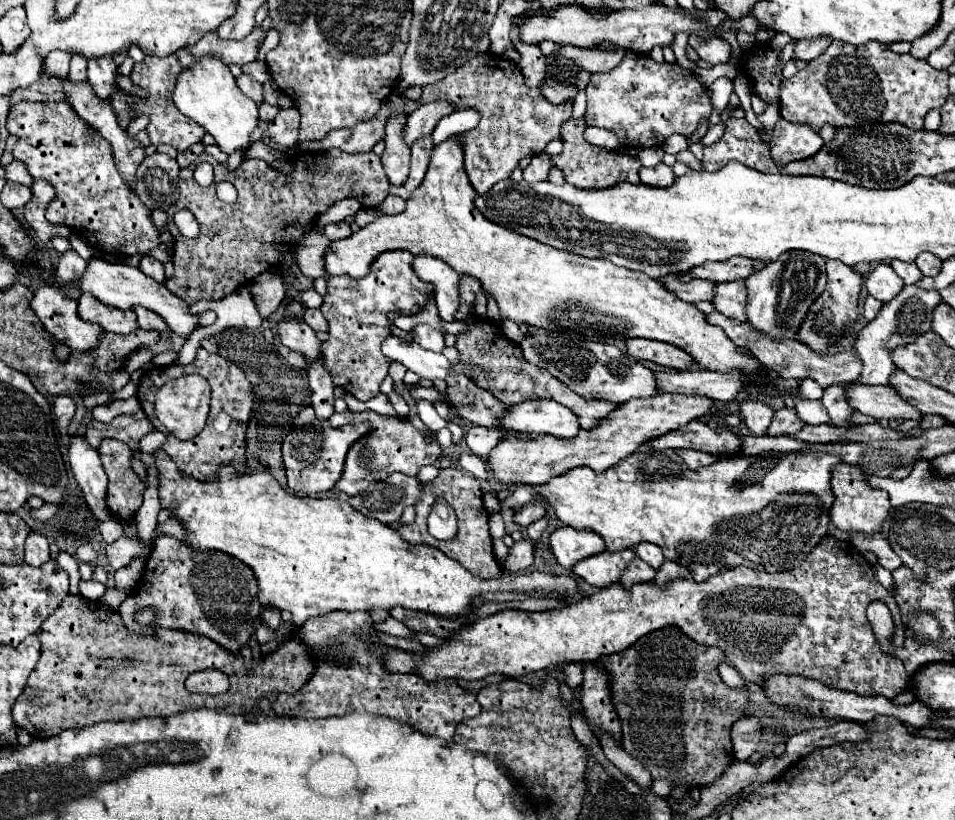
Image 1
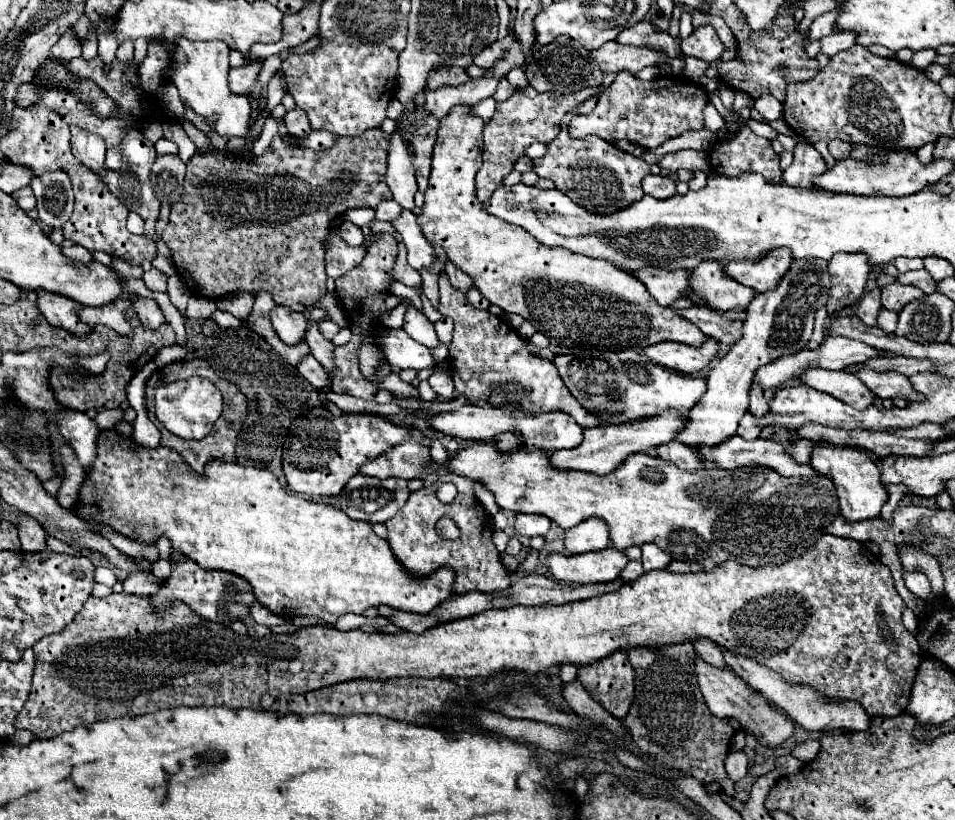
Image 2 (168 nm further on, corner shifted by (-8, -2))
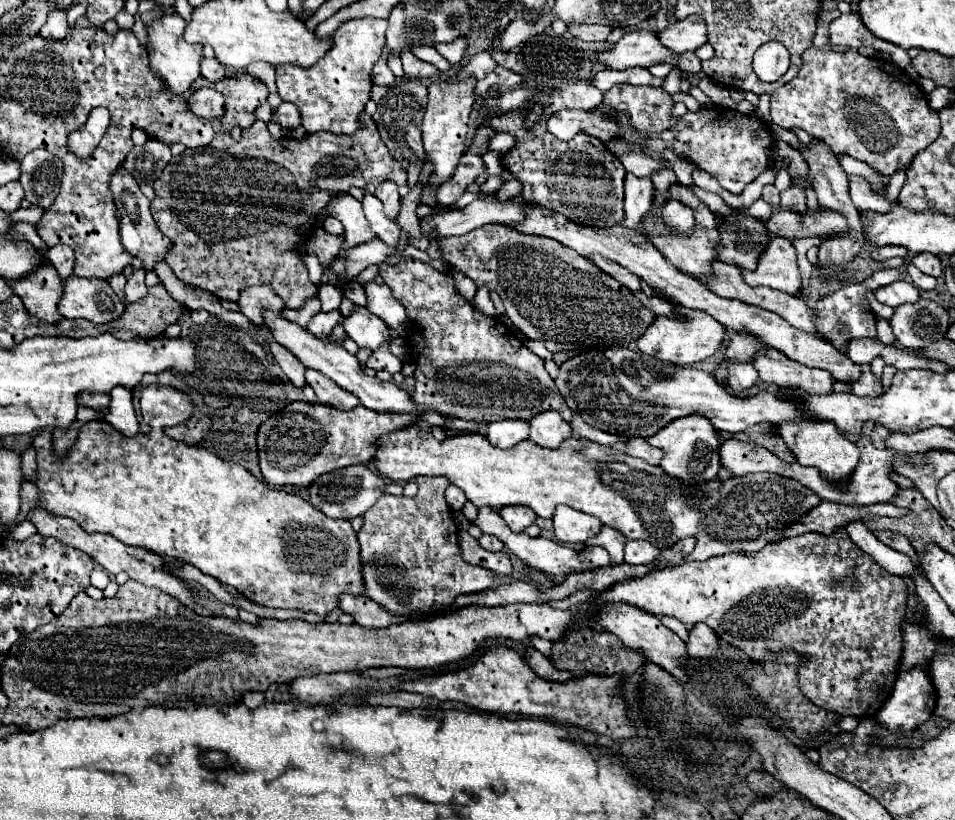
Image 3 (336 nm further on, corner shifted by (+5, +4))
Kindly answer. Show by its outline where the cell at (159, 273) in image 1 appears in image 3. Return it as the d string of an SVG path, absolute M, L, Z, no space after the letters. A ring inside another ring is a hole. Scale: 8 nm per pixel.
M136 269L132 275L130 275L130 279L128 279L128 283L126 283L126 301L128 303L134 303L134 301L138 301L138 299L142 299L146 293L148 293L148 287L146 287L146 283L144 283L144 269Z

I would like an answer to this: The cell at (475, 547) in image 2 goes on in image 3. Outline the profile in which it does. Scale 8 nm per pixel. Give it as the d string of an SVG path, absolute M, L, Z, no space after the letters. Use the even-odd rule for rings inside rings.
M418 477L418 495L382 495L374 507L364 513L364 527L358 533L362 549L362 569L366 595L376 603L384 605L392 613L414 613L414 611L436 611L440 607L452 605L454 597L460 593L478 593L492 587L494 573L484 567L470 565L462 559L458 525L454 521L452 509L444 499L444 489L450 485L446 477Z

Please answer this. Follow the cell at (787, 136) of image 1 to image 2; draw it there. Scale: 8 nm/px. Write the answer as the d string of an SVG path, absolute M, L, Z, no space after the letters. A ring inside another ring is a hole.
M797 143L793 151L793 163L783 173L783 181L797 189L815 191L813 177L821 175L823 171L827 171L827 167L821 155L815 151L815 147L809 143Z

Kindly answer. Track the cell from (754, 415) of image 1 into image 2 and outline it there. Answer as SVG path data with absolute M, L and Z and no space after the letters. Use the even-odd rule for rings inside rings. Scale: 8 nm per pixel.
M753 383L753 387L751 387L751 403L749 403L749 411L751 411L755 417L763 417L765 411L769 411L767 399L765 399L763 389L761 389L759 383Z

